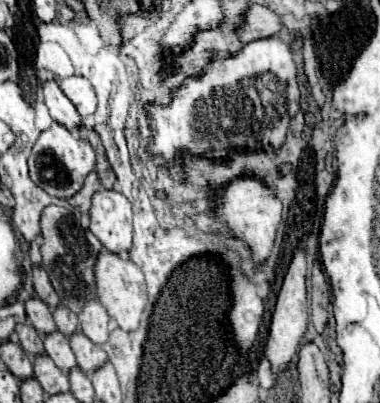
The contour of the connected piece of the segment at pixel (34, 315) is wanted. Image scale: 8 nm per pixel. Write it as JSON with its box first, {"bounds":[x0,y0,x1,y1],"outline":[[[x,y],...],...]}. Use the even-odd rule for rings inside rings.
{"bounds":[26,297,56,335],"outline":[[[32,297],[26,301],[26,315],[40,335],[52,333],[56,329],[54,319],[52,319],[52,309],[38,297]]]}

